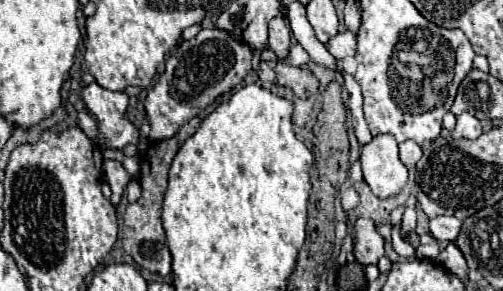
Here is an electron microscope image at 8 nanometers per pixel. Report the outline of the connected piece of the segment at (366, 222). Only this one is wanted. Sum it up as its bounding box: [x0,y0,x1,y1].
[354,217,384,265]

